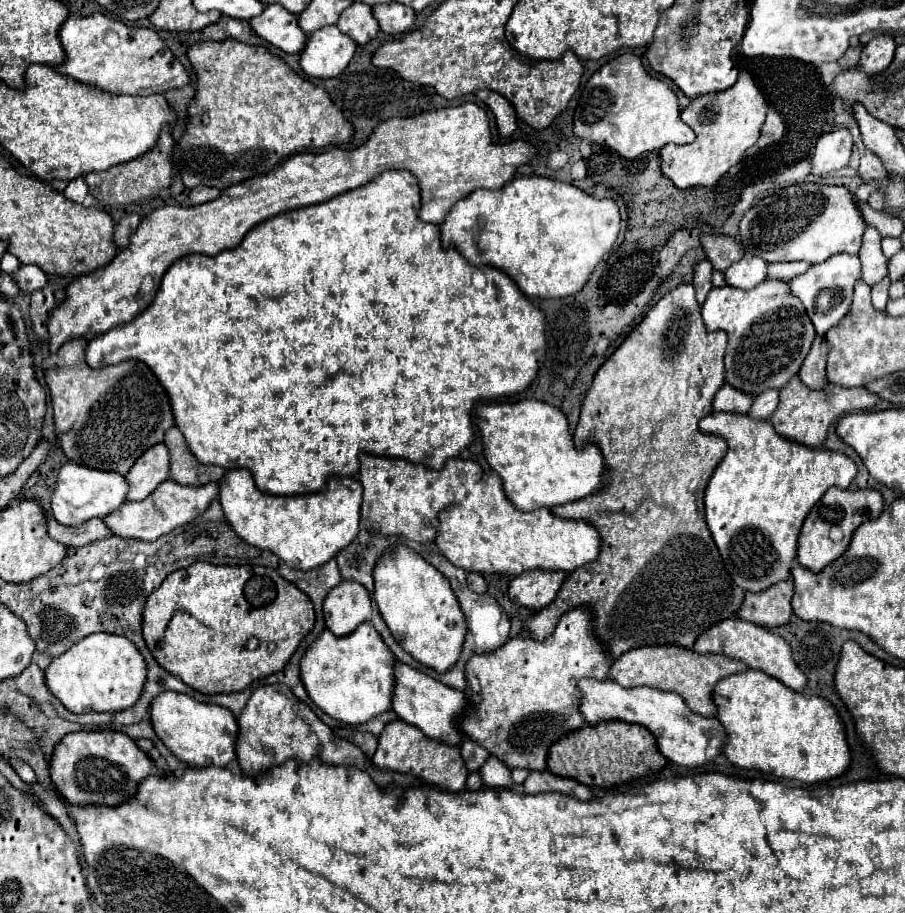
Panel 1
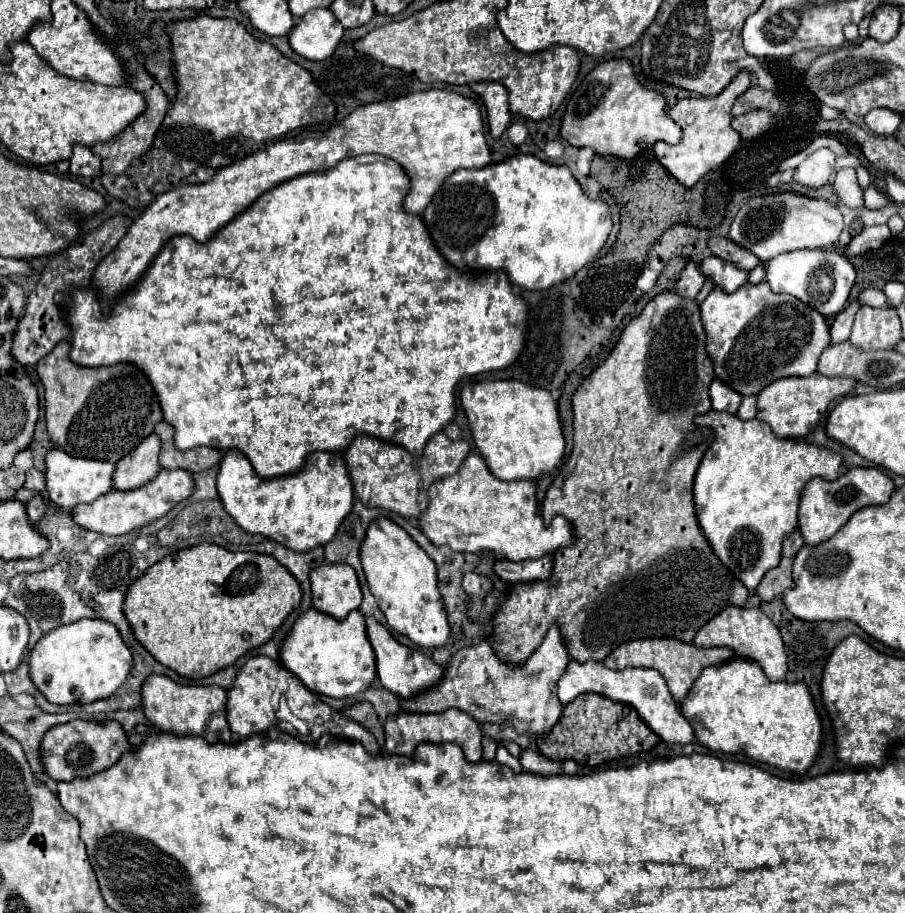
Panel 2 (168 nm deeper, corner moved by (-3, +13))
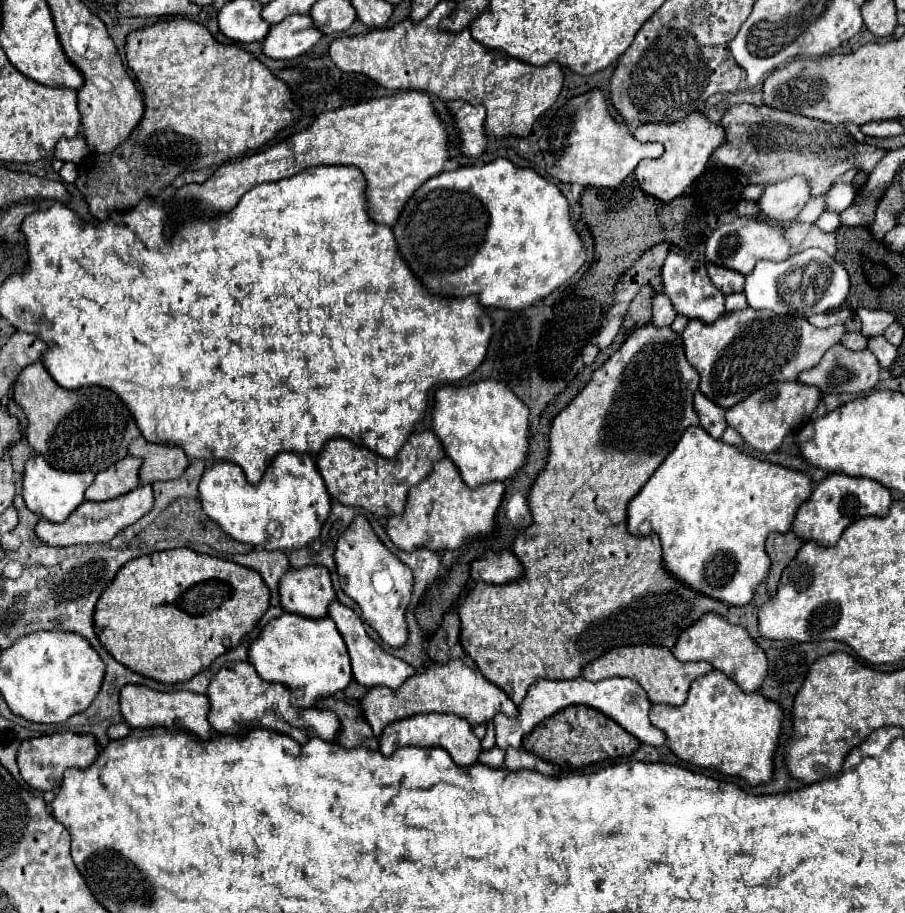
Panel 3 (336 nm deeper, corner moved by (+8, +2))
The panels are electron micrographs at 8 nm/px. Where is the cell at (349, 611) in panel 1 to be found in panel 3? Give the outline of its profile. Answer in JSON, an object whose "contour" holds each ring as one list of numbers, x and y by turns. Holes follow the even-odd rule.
{"contour":[[325,567,293,569,279,583,281,605,287,613,323,619,329,615,329,605,337,601,329,571]]}

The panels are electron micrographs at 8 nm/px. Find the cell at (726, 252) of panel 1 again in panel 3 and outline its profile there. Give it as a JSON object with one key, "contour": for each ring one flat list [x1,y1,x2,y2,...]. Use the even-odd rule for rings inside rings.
{"contour":[[707,263,707,271,709,271,709,277,711,277,713,285,719,287,719,291,723,291,723,295,743,291,745,277,739,275,737,271,731,271,727,267,717,267,713,263]]}

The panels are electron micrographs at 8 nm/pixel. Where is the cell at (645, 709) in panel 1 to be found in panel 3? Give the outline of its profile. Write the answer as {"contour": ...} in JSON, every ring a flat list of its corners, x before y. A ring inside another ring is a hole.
{"contour":[[577,677,571,681,541,679,539,683,535,683,535,687,531,687,531,691,527,691,527,697,519,705,519,719,507,719,507,715,495,715,497,747,503,751,507,751,509,747,519,749,523,737,527,737,539,723,549,719,551,713,557,713,569,705,589,705,589,707,605,713,607,717,615,719,625,731,635,735,641,743,647,743,653,747,661,747,667,743,667,735,661,729,657,729,655,725,651,725,651,721,649,721,649,711,651,711,653,703,649,701,645,689,637,681,623,679,623,677,611,677,605,681,593,683,593,681,587,681,585,677]]}

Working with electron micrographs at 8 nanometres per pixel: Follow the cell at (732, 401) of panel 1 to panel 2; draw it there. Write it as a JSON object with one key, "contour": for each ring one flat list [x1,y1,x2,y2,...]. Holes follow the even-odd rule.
{"contour":[[716,378,710,384,710,398,712,398,712,410,730,412,730,414,736,414,740,400,742,400,742,396,738,392,734,392,726,384,718,382]]}

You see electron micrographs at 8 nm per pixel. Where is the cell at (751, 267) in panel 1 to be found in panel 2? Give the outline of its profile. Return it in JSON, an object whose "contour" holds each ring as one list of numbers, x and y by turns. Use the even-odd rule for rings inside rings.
{"contour":[[708,256,700,262,700,272,704,278,708,278,714,286,722,288,724,292,734,292,742,284,746,284,746,270,738,270,734,264,724,262,718,256]]}

